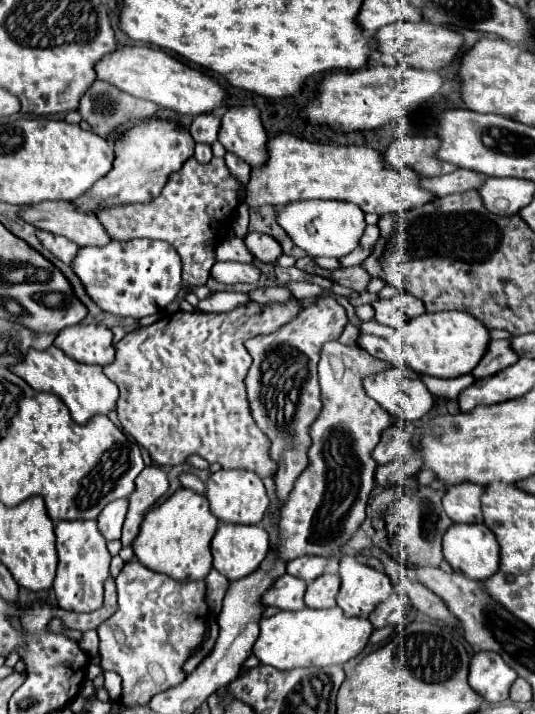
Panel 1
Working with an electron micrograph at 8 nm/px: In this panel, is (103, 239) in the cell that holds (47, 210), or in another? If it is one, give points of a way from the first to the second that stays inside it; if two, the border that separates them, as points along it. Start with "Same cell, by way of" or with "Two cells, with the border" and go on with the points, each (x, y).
Same cell, by way of (76, 220)

